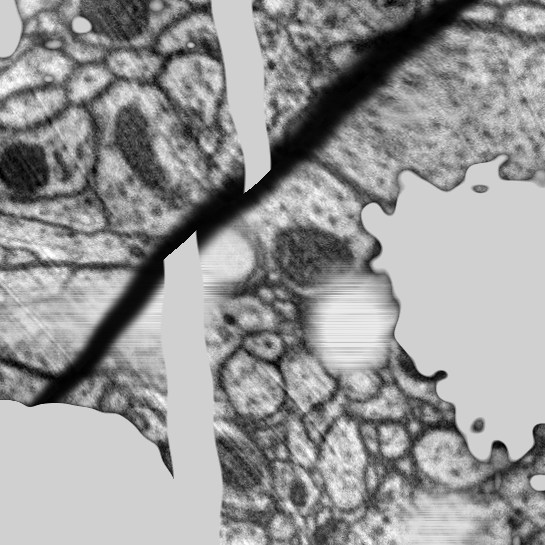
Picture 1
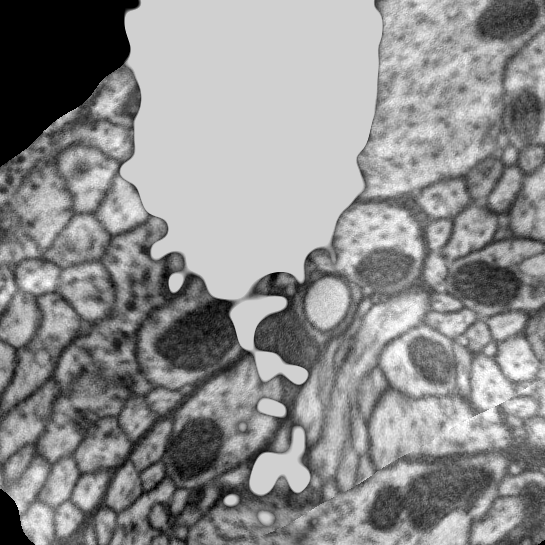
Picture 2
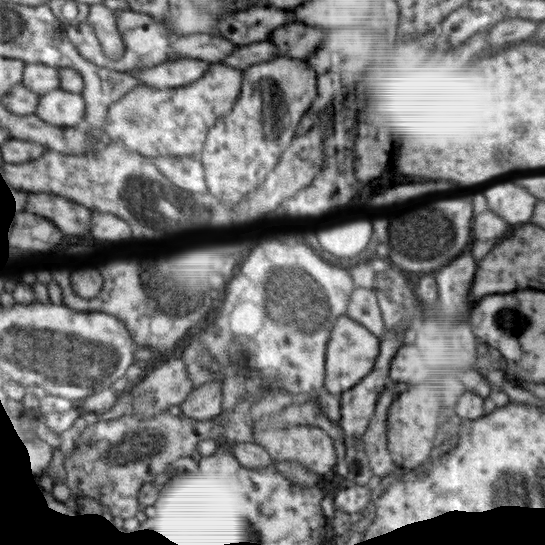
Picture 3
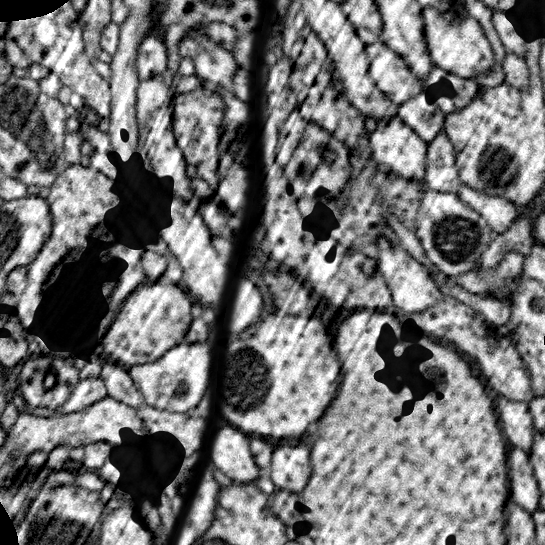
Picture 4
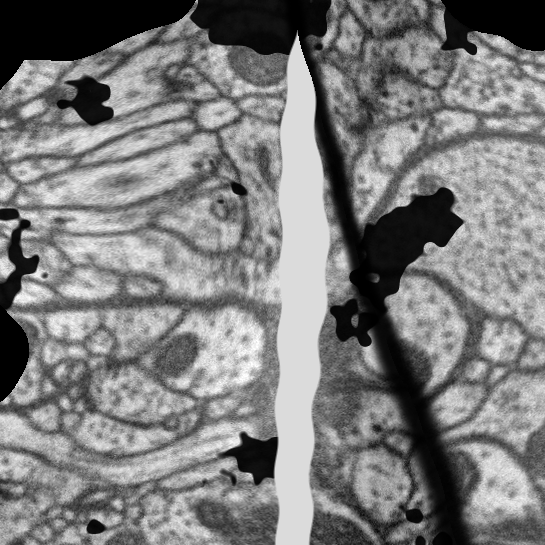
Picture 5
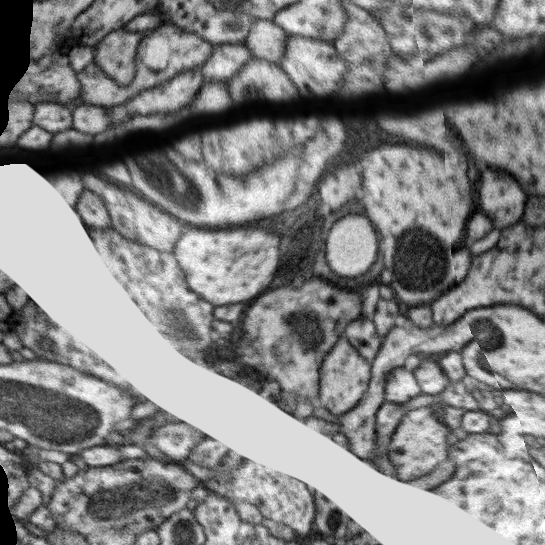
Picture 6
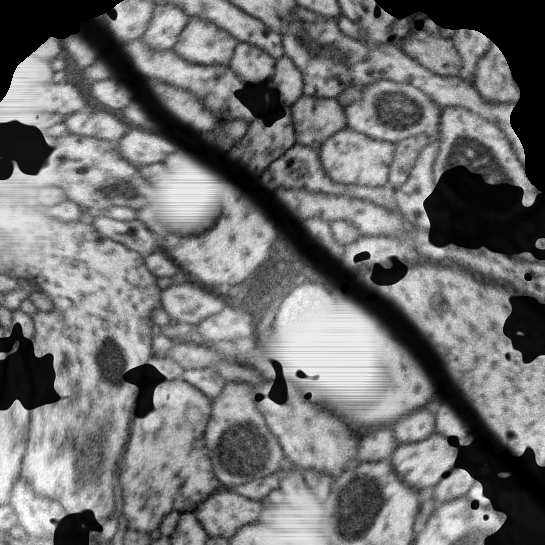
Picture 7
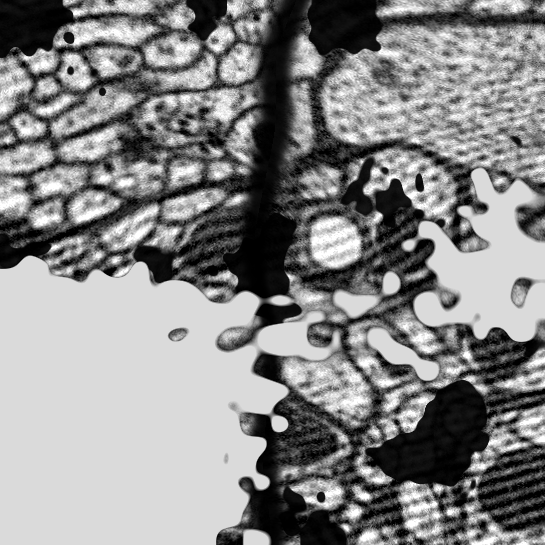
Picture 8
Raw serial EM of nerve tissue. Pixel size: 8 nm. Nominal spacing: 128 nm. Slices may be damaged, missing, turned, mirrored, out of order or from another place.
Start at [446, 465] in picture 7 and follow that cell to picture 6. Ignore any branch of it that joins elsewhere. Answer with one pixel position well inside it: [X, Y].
[454, 303]

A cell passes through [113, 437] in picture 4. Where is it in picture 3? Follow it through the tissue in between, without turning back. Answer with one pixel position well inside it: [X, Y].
[412, 419]

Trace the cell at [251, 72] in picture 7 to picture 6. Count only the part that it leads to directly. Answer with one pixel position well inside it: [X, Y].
[181, 90]

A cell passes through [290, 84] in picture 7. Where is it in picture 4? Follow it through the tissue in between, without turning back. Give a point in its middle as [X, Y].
[419, 112]

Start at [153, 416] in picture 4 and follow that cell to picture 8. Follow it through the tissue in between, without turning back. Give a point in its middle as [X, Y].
[446, 368]

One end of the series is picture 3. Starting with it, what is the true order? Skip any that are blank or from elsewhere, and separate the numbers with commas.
3, 6, 1, 5, 4, 8, 2, 7

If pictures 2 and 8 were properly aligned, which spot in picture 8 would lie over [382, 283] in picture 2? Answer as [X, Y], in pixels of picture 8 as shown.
[396, 256]

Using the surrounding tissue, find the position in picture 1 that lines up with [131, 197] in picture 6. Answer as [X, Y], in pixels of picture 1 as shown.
[23, 270]

